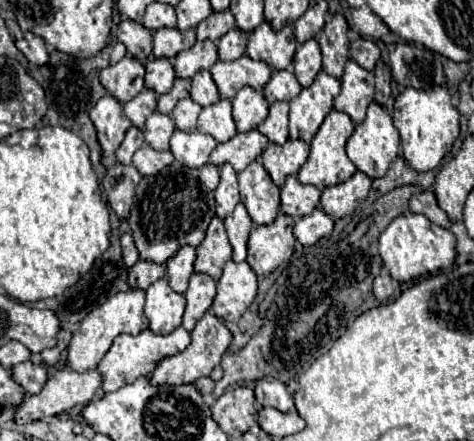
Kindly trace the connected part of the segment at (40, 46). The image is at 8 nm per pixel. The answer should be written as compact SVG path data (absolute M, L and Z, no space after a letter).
M24 34L24 38L16 40L16 46L18 50L28 58L28 62L32 66L42 66L46 64L48 60L48 50L46 50L46 44L40 36L34 36L34 34Z

